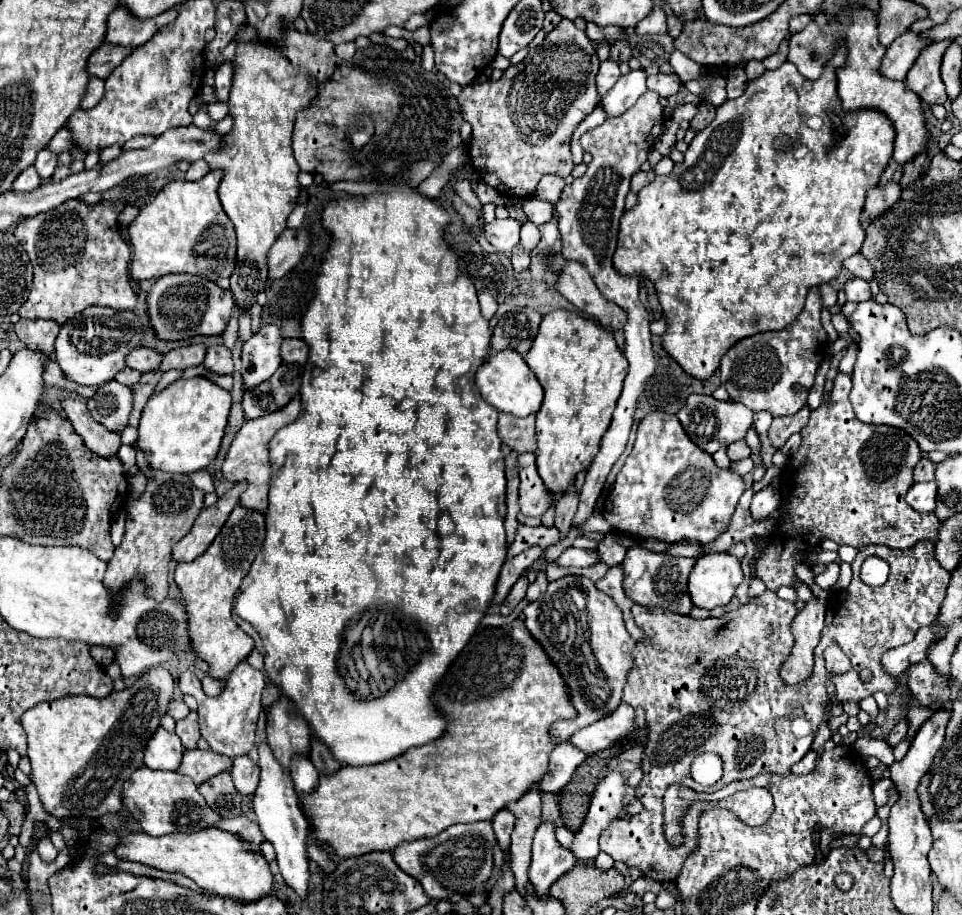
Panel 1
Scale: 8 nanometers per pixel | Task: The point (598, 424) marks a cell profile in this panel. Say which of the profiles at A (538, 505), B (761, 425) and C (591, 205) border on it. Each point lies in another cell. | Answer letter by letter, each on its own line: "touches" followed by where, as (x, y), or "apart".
A: touches (540, 478)
B: apart
C: touches (614, 409)

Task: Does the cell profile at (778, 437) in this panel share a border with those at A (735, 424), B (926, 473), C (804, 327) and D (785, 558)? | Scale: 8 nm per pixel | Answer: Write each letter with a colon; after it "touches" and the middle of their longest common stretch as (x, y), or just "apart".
A: apart
B: apart
C: touches (791, 414)
D: touches (807, 422)

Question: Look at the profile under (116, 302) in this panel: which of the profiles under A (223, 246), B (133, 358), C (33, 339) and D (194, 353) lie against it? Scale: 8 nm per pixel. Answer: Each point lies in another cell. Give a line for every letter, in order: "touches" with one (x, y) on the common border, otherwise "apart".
A: touches (129, 260)
B: apart
C: touches (42, 318)
D: apart

